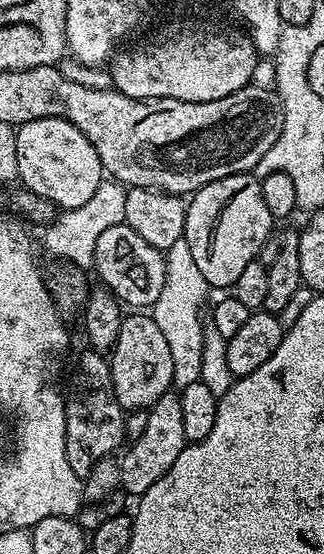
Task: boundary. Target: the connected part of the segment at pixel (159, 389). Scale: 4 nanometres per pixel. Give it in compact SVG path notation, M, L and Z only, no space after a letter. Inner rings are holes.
M132 311L124 317L118 331L116 345L110 351L114 395L126 411L149 409L157 399L173 388L174 361L169 344L152 315L144 311Z

